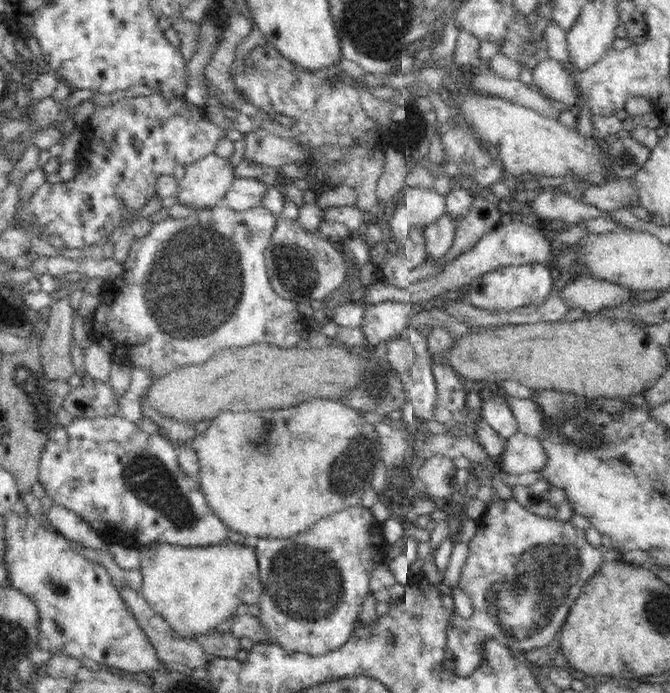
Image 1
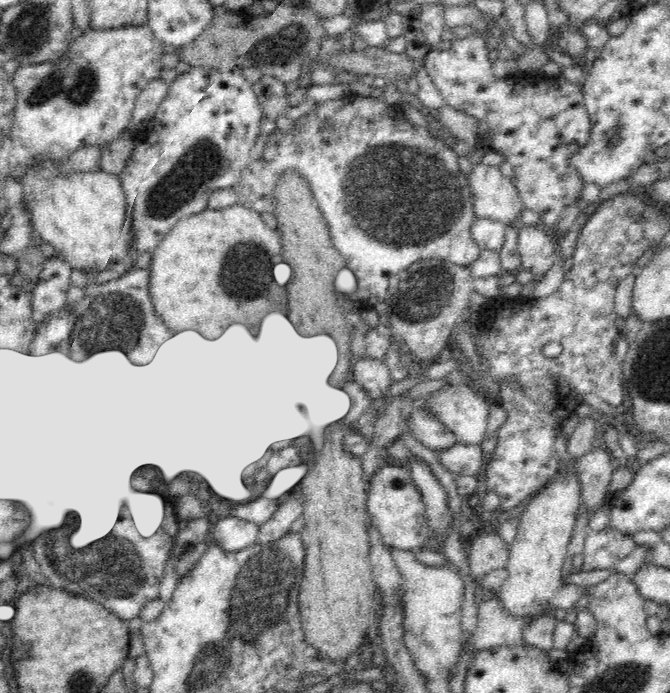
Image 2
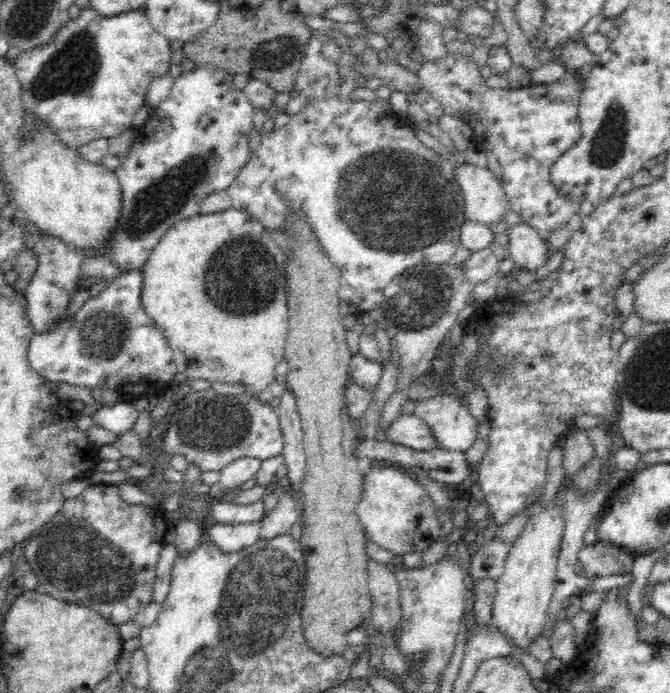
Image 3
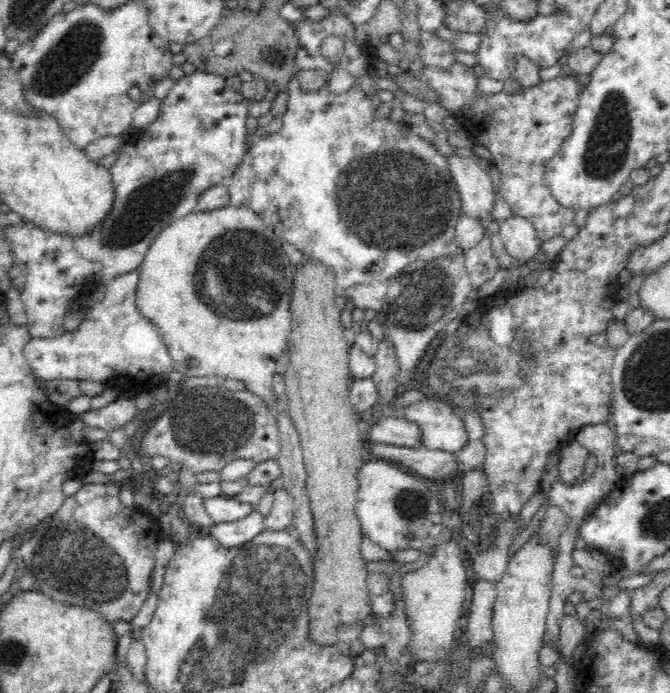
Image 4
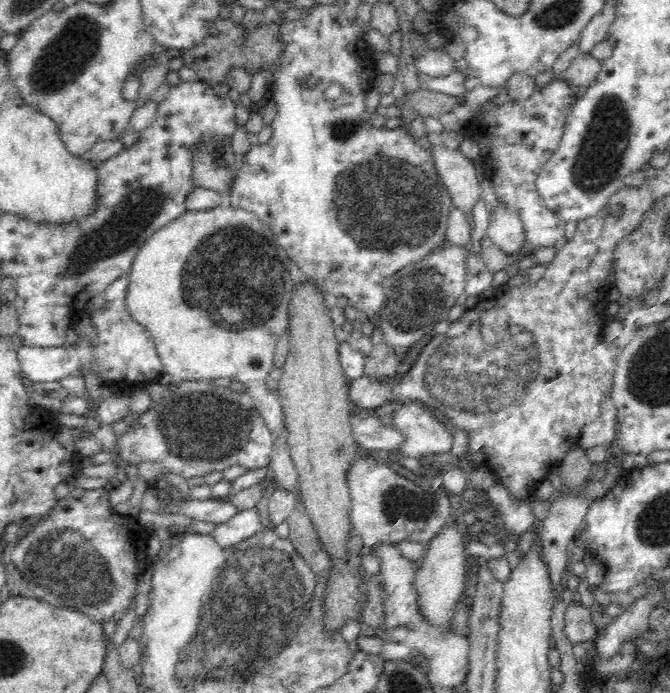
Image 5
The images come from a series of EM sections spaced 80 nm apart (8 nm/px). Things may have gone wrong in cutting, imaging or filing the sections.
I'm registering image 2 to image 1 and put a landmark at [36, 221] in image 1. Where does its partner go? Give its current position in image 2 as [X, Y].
[456, 34]

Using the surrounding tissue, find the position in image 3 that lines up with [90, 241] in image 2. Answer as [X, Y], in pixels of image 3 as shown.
[94, 235]

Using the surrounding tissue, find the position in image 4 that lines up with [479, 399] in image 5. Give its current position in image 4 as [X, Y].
[484, 395]

